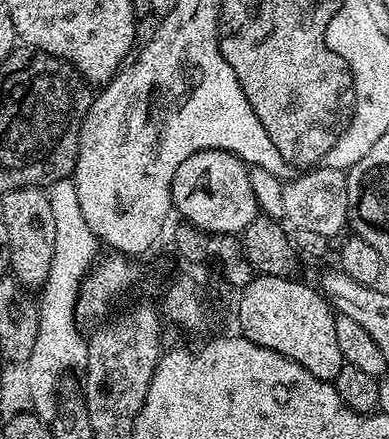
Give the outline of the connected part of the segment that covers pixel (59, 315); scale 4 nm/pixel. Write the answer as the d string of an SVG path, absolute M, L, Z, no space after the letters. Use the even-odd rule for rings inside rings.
M72 177L59 179L57 182L48 185L46 193L49 198L49 206L52 207L53 222L56 225L56 241L53 244L53 259L49 266L49 275L46 282L40 287L37 298L37 337L32 347L32 353L29 354L27 361L24 361L21 382L25 400L29 403L26 405L29 405L30 411L39 416L42 421L51 423L56 418L56 410L61 394L59 393L59 386L63 376L71 369L80 371L86 366L87 340L84 335L81 336L77 324L79 323L79 317L76 314L76 303L79 301L79 292L83 280L98 257L99 243L82 215L81 206L78 205L75 182Z

